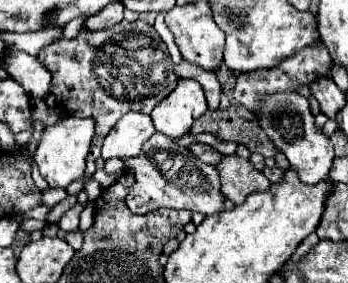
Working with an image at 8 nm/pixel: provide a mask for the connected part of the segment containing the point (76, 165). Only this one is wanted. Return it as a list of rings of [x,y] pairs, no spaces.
[[[63,117],[59,123],[45,127],[45,133],[37,145],[33,159],[39,165],[39,171],[43,179],[49,183],[49,187],[67,187],[69,183],[81,179],[85,183],[85,193],[89,195],[89,201],[95,201],[101,195],[101,185],[93,177],[85,175],[85,159],[87,159],[93,135],[95,135],[95,121],[91,119]]]

